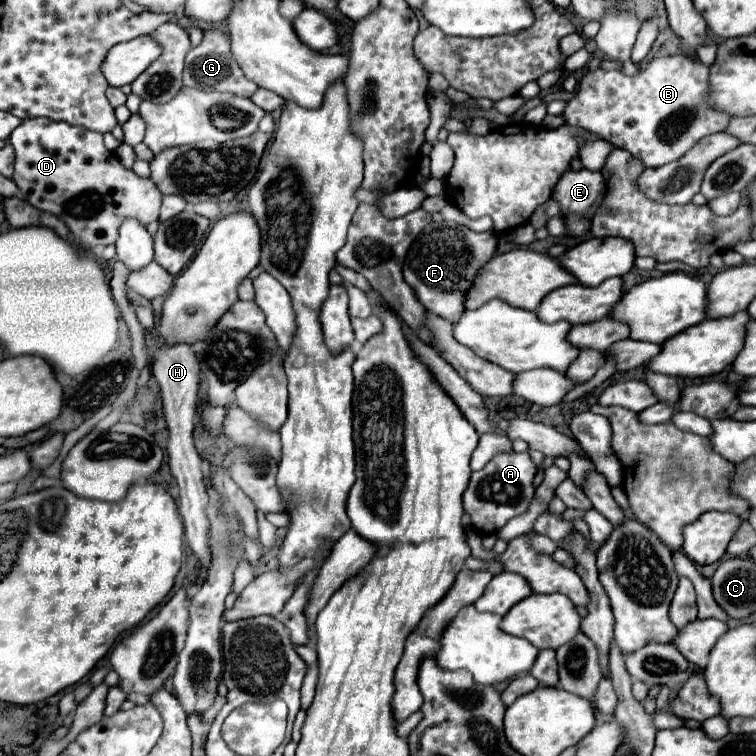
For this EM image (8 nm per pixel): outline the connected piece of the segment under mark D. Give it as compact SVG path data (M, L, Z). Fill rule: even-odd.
M27 118L15 128L9 136L9 142L15 148L15 174L13 180L19 186L25 200L43 212L51 212L59 216L73 236L79 240L79 248L83 252L95 246L115 244L119 236L119 226L127 218L139 220L143 226L159 220L161 192L151 182L151 178L141 178L133 170L125 168L121 160L109 152L103 144L103 134L91 132L83 126L69 126L67 122L55 122L49 118Z

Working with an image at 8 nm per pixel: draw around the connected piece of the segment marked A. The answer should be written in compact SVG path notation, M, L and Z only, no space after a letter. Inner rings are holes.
M501 452L479 472L471 474L471 482L463 494L463 508L471 516L471 524L479 534L497 534L511 518L521 516L529 510L535 498L533 478L537 474L537 464L531 460L529 452Z

